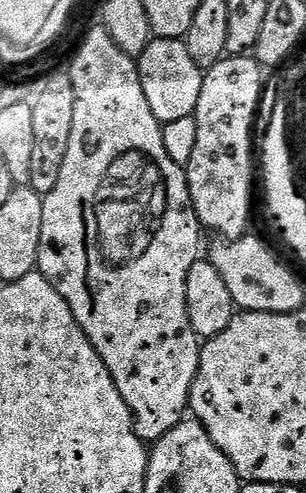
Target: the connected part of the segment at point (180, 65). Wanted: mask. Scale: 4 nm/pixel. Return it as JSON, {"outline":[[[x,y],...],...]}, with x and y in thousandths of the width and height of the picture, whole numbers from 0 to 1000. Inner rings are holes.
{"outline":[[[516,75],[487,83],[477,103],[464,103],[451,118],[451,130],[477,209],[490,209],[490,225],[503,225],[523,247],[533,249],[546,237],[608,241],[637,231],[647,193],[660,193],[670,142],[654,140],[634,120],[621,120],[621,103],[598,81]]]}

